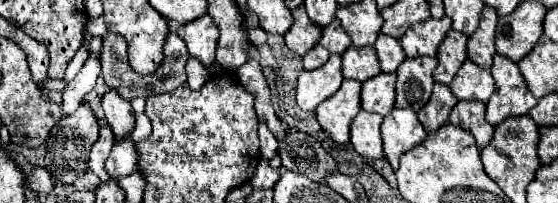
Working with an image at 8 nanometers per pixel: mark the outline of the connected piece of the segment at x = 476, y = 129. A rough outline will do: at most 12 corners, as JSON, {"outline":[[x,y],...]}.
{"outline":[[459,101],[451,123],[467,129],[483,149],[493,137],[485,103]]}

